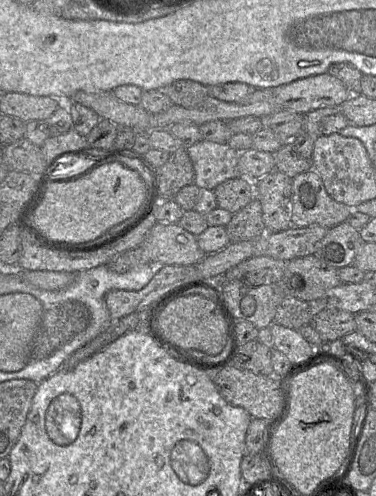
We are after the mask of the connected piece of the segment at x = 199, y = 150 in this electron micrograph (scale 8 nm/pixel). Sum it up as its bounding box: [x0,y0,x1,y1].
[187,141,240,190]

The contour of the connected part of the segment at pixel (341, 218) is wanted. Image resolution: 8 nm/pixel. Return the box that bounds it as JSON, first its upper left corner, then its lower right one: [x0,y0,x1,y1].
[291,169,352,229]

